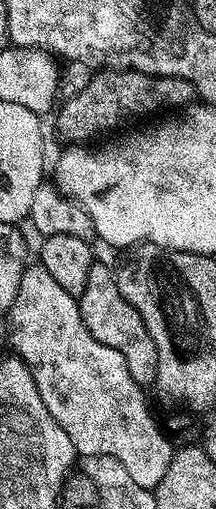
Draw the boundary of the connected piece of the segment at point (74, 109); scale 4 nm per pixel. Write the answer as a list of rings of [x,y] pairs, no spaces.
[[[112,69],[97,73],[100,74],[90,78],[64,106],[59,106],[60,114],[59,109],[55,114],[56,129],[68,143],[92,143],[108,135],[103,133],[108,133],[135,117],[156,113],[160,108],[176,111],[191,106],[197,100],[196,88],[186,79],[154,77],[150,73],[140,73],[137,69]]]

